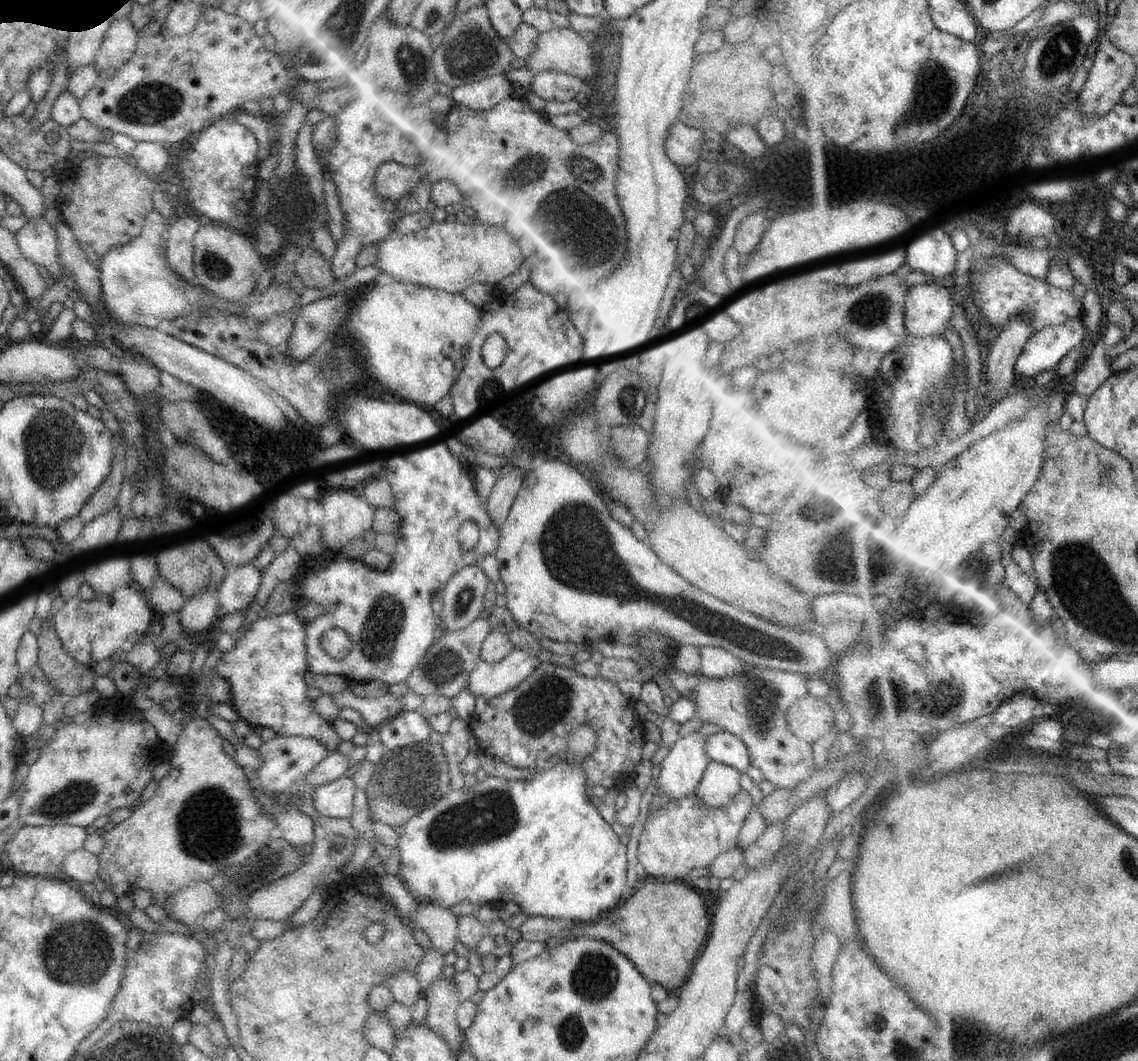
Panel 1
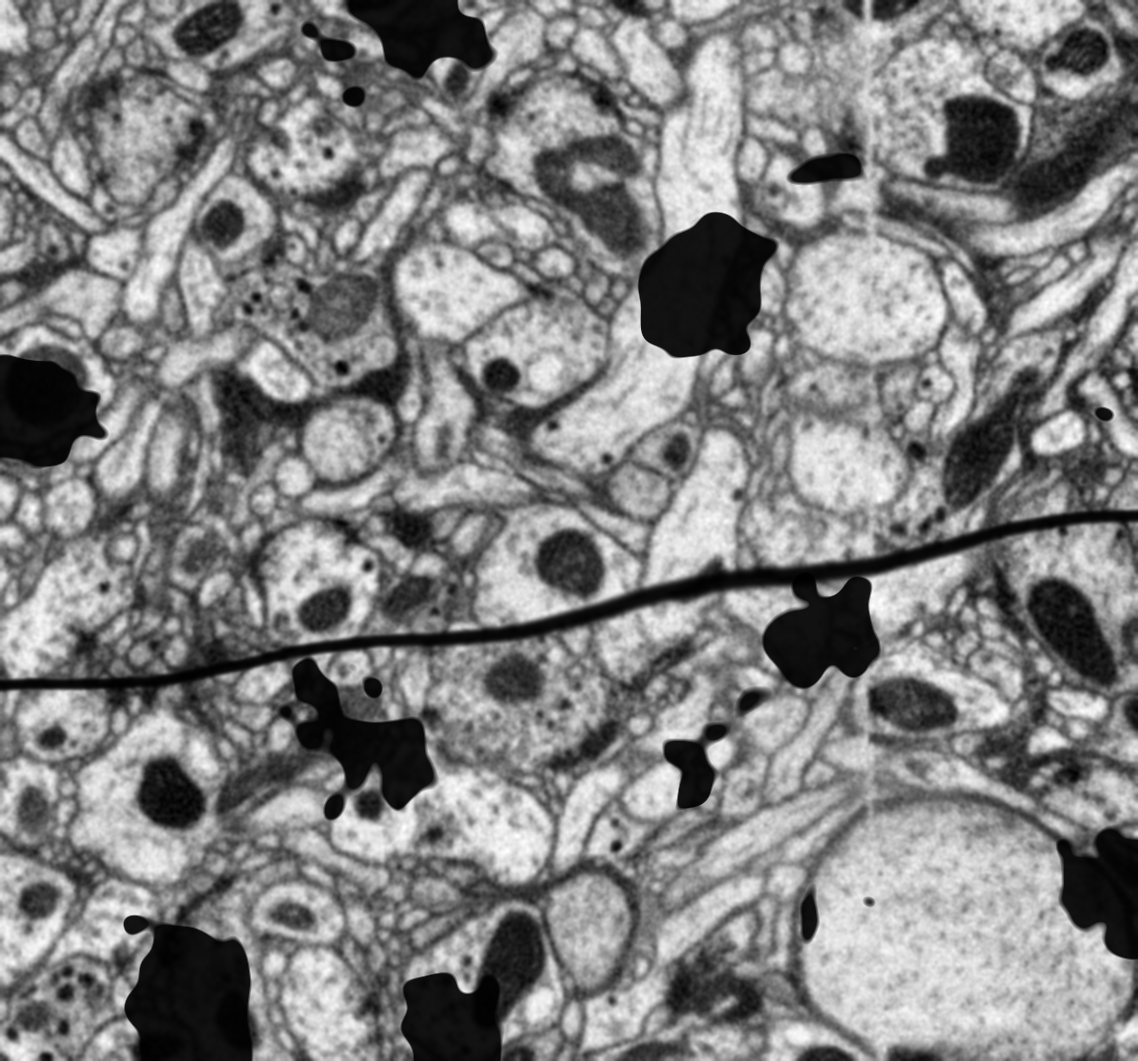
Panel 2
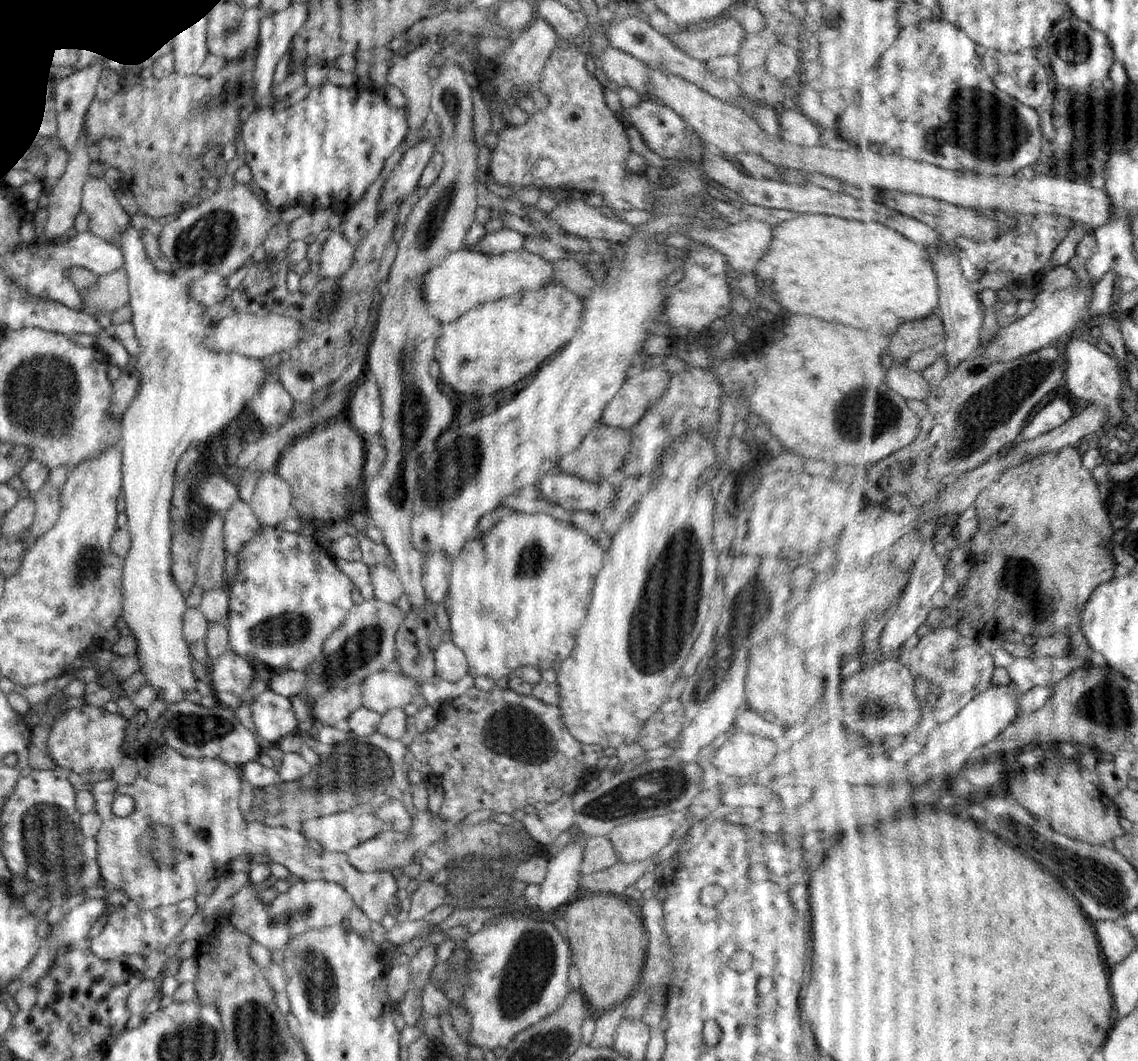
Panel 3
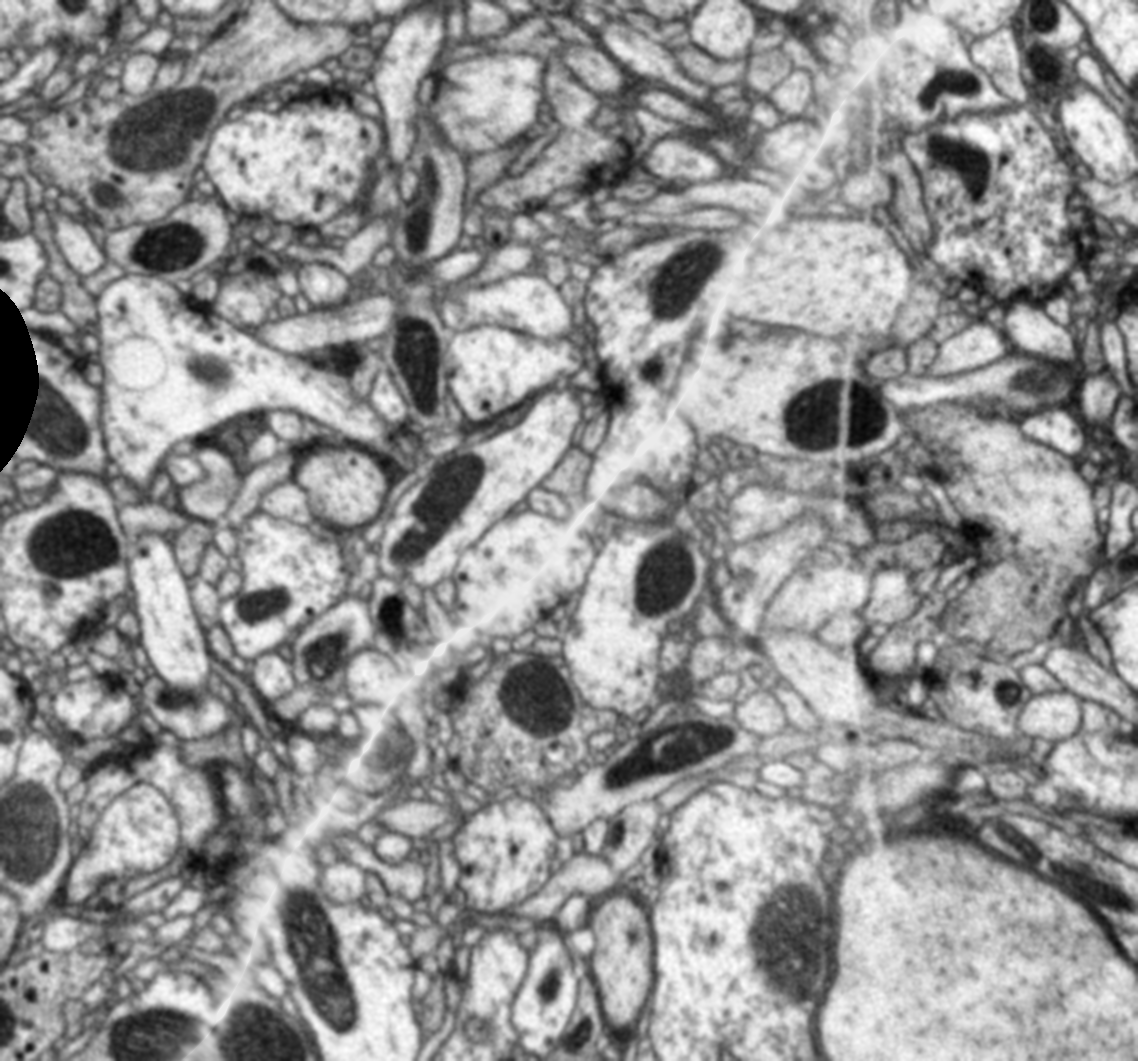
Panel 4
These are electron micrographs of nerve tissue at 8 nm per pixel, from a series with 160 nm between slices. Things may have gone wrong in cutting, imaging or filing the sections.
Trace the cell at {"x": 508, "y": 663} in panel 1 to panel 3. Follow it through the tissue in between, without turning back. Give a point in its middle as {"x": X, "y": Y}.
{"x": 385, "y": 691}

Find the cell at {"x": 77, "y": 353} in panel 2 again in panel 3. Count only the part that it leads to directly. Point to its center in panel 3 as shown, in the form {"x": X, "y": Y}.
{"x": 28, "y": 385}

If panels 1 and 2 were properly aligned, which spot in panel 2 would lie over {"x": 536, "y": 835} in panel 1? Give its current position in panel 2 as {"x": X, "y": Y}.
{"x": 471, "y": 792}

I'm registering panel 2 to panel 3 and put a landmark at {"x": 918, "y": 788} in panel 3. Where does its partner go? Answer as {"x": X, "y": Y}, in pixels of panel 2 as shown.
{"x": 947, "y": 779}

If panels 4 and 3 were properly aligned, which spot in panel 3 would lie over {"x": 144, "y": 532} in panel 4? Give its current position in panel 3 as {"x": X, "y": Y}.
{"x": 145, "y": 561}

